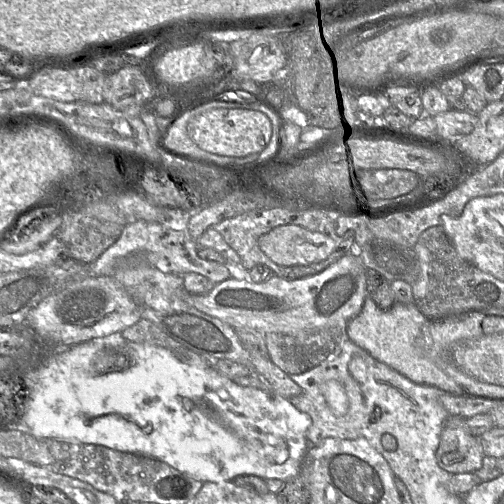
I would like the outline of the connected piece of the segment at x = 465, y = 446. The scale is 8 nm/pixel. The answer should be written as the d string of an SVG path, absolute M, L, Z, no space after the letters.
M449 415L436 451L438 465L451 474L475 472L484 457L480 438L469 433L465 418Z

